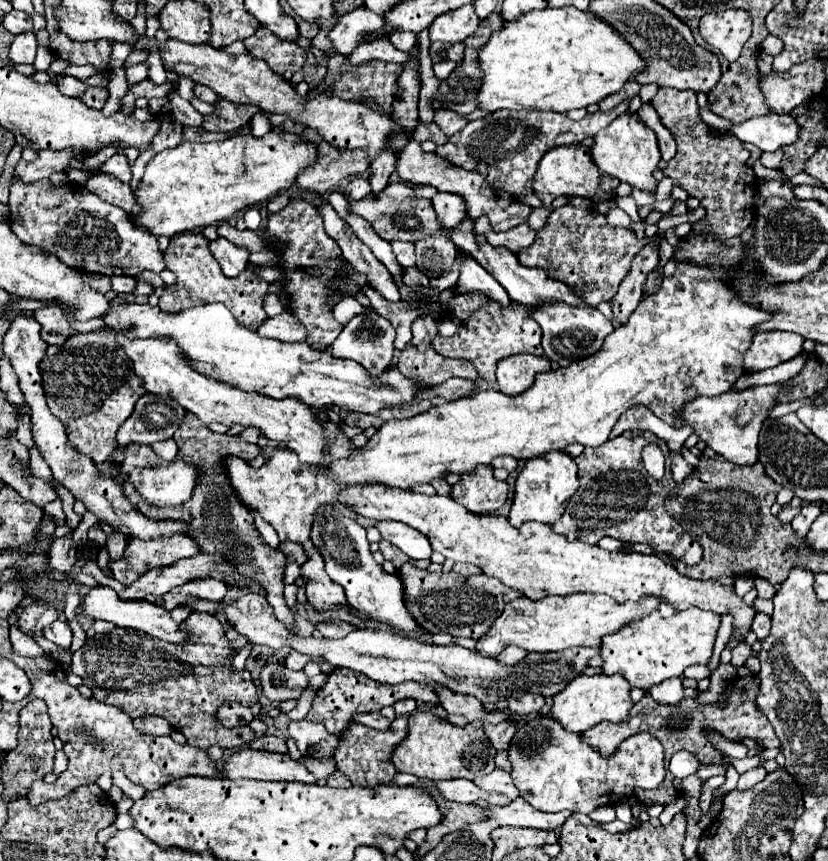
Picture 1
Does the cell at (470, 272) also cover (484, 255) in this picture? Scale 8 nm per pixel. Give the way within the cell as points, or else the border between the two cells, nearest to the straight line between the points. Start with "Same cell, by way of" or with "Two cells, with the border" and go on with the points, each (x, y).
Two cells, with the border (471, 257), (504, 287), (504, 290), (506, 290), (508, 296), (513, 301)

